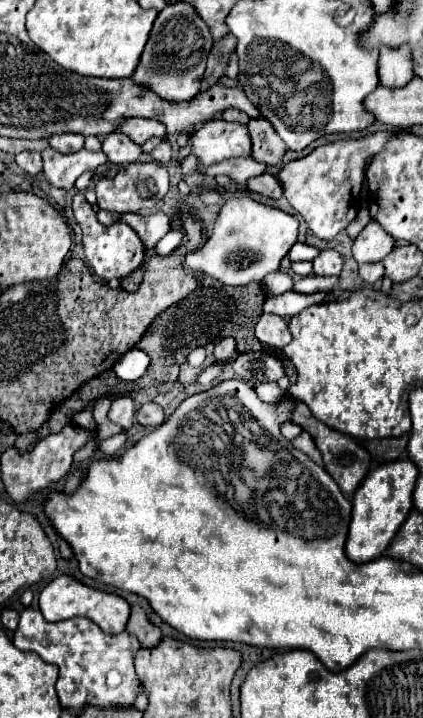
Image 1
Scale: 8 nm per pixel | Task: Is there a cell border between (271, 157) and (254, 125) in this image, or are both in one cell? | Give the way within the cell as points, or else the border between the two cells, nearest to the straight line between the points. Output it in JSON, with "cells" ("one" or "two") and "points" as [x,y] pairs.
{"cells":"one","points":[[257,152]]}

